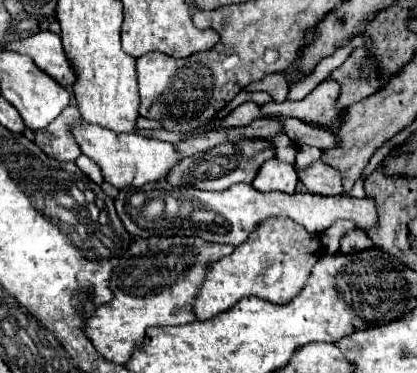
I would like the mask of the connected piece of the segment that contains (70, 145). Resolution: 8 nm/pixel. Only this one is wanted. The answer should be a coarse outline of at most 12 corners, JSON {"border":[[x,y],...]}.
{"border":[[70,105],[46,129],[34,133],[34,143],[60,161],[80,155],[72,125],[82,117]]}

